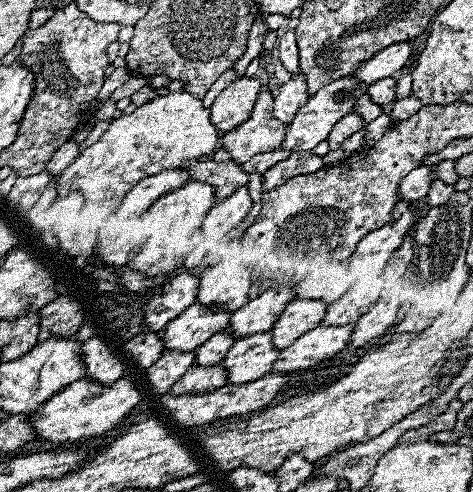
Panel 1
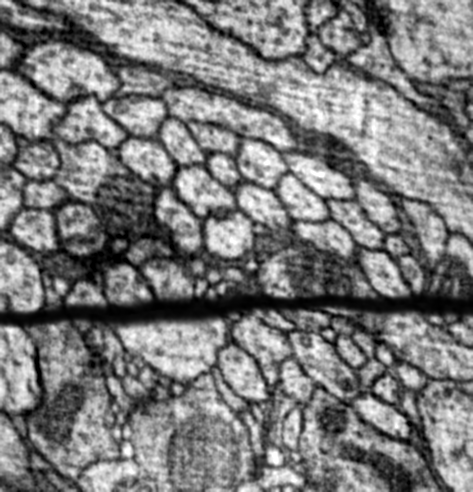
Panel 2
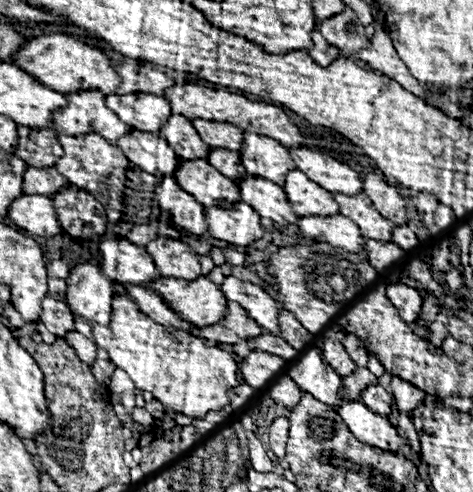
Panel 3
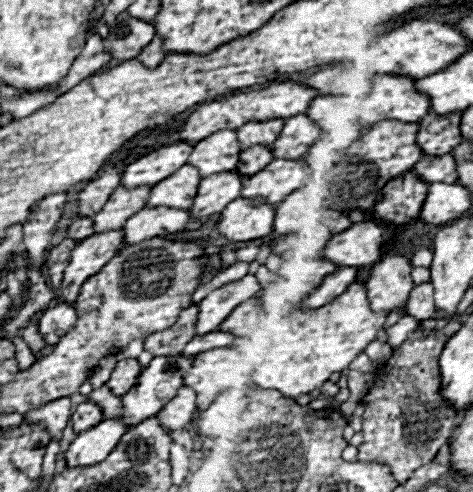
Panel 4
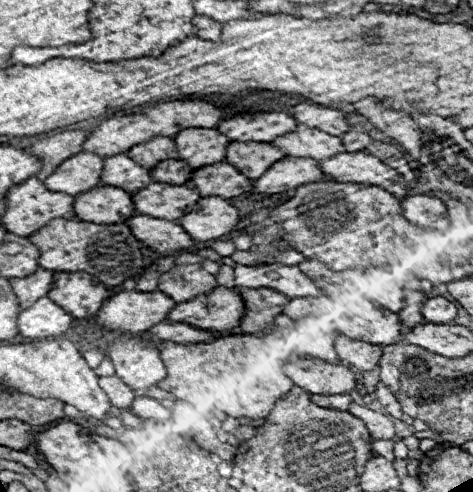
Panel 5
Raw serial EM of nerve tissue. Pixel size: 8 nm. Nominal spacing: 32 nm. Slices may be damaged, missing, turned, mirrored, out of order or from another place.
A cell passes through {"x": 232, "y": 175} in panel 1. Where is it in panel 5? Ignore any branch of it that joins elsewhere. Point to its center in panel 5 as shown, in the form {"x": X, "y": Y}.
{"x": 261, "y": 305}

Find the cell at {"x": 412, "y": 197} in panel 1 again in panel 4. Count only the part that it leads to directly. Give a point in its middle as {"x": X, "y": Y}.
{"x": 59, "y": 320}

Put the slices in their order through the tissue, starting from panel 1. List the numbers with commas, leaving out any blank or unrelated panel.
1, 2, 3, 4, 5

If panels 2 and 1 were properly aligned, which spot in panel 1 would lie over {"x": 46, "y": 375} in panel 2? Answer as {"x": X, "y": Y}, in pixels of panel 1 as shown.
{"x": 32, "y": 106}

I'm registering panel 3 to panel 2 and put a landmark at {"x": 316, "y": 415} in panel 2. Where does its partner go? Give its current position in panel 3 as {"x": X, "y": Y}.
{"x": 303, "y": 422}

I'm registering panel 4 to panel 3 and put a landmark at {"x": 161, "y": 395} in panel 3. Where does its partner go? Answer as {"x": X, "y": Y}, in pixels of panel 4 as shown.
{"x": 321, "y": 377}

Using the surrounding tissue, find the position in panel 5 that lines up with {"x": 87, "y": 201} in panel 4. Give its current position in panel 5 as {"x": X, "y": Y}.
{"x": 339, "y": 121}

